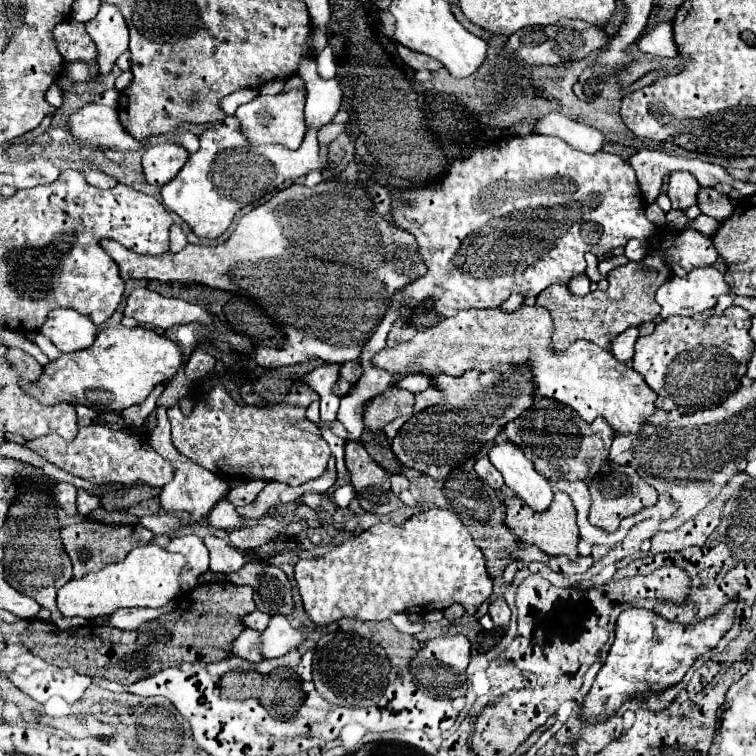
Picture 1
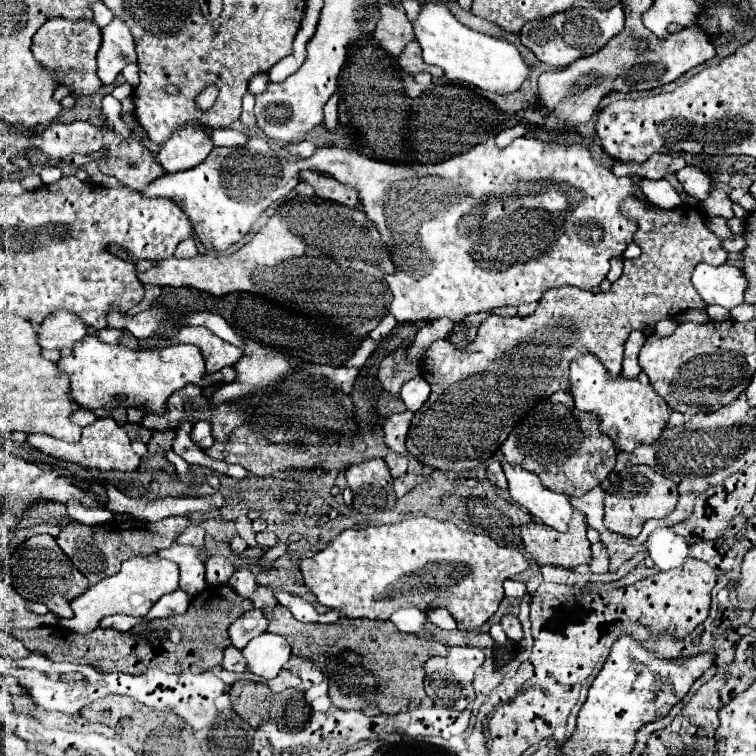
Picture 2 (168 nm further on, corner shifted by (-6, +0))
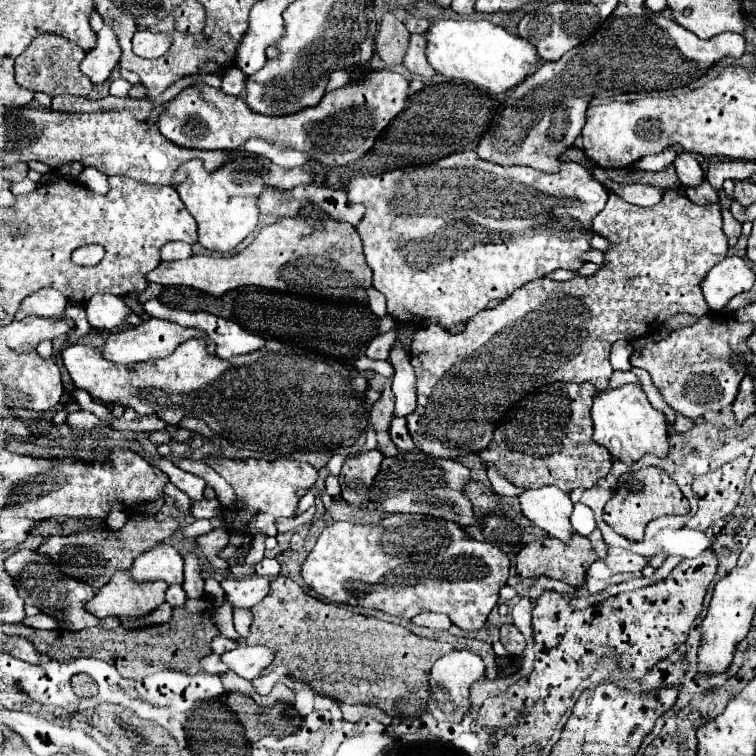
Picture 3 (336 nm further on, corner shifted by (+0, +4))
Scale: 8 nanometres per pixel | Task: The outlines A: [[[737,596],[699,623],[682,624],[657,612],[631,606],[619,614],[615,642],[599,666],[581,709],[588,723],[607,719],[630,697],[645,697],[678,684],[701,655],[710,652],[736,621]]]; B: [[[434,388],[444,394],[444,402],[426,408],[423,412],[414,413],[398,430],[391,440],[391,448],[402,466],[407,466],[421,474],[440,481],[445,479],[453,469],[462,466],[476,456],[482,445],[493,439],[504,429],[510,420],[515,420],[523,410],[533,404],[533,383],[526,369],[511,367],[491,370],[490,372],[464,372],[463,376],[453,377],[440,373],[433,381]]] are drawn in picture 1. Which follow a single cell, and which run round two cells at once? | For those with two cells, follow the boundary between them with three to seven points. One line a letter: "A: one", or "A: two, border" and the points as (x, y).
A: one
B: one

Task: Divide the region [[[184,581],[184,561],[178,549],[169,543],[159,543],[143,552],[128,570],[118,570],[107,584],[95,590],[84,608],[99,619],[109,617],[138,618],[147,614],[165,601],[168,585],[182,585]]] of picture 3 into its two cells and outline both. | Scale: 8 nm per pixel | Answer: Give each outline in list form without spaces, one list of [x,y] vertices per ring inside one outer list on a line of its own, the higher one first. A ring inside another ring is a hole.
[[[159,543],[135,559],[130,574],[139,583],[165,580],[168,585],[182,585],[184,561],[174,546],[169,543]]]
[[[118,570],[113,574],[107,584],[95,590],[94,596],[90,598],[84,608],[87,612],[97,616],[99,619],[109,617],[132,617],[138,618],[147,614],[165,601],[165,591],[168,588],[165,580],[150,580],[148,582],[135,581],[128,570]]]

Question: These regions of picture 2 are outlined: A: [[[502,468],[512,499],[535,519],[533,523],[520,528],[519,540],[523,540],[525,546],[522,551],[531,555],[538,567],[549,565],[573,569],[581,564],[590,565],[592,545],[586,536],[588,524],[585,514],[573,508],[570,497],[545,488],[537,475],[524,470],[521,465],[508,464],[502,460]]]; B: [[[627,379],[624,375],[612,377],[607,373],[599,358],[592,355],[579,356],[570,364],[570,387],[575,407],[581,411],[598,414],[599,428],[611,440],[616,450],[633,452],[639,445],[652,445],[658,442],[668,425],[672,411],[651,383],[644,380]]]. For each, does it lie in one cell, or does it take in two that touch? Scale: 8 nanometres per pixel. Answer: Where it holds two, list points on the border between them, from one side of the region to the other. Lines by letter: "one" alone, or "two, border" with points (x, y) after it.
A: two, border (575, 510), (570, 517), (568, 528), (565, 531), (558, 531), (535, 520)
B: one

